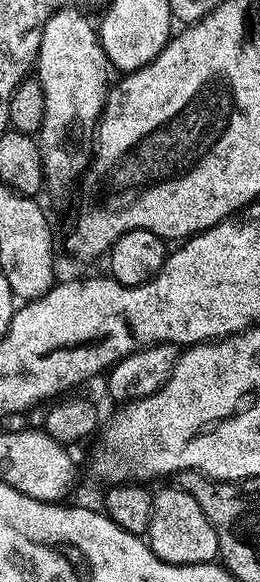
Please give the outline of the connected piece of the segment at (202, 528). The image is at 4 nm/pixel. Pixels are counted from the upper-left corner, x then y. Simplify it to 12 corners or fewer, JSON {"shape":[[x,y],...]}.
{"shape":[[175,485],[152,496],[146,542],[164,563],[219,556],[202,505]]}

